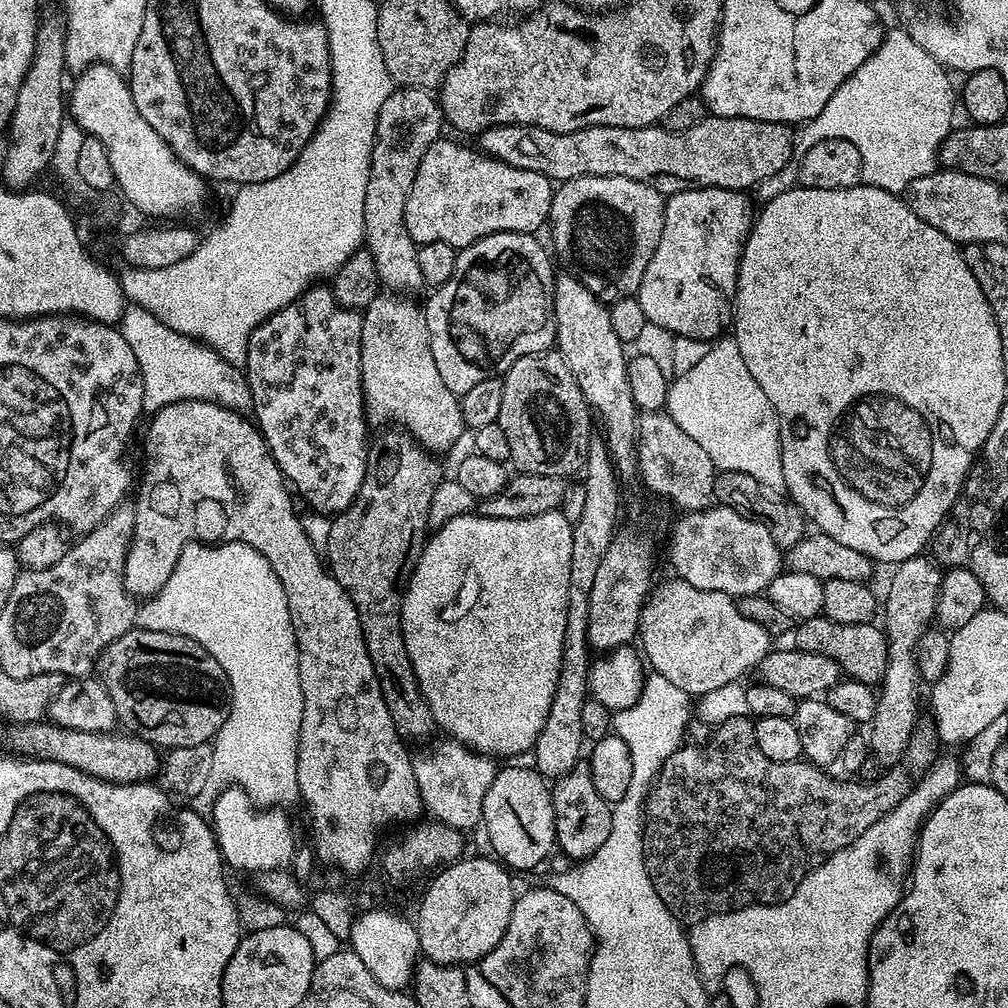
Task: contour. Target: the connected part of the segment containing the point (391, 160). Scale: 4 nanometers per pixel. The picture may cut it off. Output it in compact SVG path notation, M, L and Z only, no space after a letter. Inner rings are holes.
M397 87L388 95L386 102L382 102L382 110L378 110L376 141L372 147L372 159L368 162L366 202L364 203L364 238L366 247L376 263L381 285L388 287L389 284L392 287L389 289L396 294L408 294L408 284L416 280L416 276L412 276L412 251L417 249L418 245L410 238L406 230L404 203L414 186L414 178L422 162L422 154L426 154L426 150L433 142L441 139L440 124L442 125L442 113L437 97L423 88Z

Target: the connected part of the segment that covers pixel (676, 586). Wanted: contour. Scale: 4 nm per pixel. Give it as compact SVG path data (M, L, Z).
M679 578L657 583L640 615L638 644L643 659L652 663L652 672L662 674L666 682L674 682L678 690L692 698L702 697L751 673L770 651L768 643L768 632L758 622L742 618L733 597L707 592Z

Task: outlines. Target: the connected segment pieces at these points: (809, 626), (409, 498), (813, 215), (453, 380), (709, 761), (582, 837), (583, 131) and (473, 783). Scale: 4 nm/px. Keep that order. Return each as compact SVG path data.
M821 614L809 620L801 620L795 625L794 647L799 652L822 654L833 660L845 677L876 686L881 683L888 662L888 642L885 633L876 627L875 623L839 624Z
M396 426L384 431L388 430L389 432L382 433L377 440L375 437L374 447L368 453L368 473L364 476L354 502L346 511L339 513L333 519L336 521L328 528L326 568L348 591L358 610L364 641L376 671L380 693L386 702L386 710L390 710L390 718L394 718L398 734L408 742L424 739L427 741L433 735L431 732L435 730L436 724L414 674L410 654L406 652L400 611L408 580L416 569L420 551L423 550L430 532L428 511L432 508L432 499L435 498L436 487L440 484L440 464L436 461L439 459L412 437L411 432Z
M793 186L767 201L763 207L764 209L761 212L759 209L758 215L755 217L752 231L748 234L748 241L744 244L744 255L740 258L740 277L736 279L736 299L734 301L734 328L736 324L734 339L738 350L742 350L742 362L746 362L746 370L750 370L754 382L758 382L758 386L762 386L762 394L766 394L770 406L776 411L776 417L780 423L782 474L784 475L787 495L792 495L791 503L799 508L811 523L813 520L819 531L825 532L830 538L838 538L838 542L842 542L842 546L850 546L853 550L866 554L873 562L880 563L881 560L882 563L891 564L891 566L900 565L908 559L919 557L924 552L923 548L927 546L928 539L935 534L936 527L943 522L944 516L946 520L946 517L951 513L956 503L956 497L960 495L960 489L964 487L973 471L972 455L975 452L977 455L983 449L986 438L990 434L990 430L994 430L994 422L998 418L1002 406L1006 403L1006 396L1004 396L1006 366L1002 362L1002 338L998 334L998 326L994 322L990 302L986 302L986 294L982 294L982 286L978 286L972 268L966 266L966 258L961 245L946 234L942 234L942 230L934 230L934 226L922 222L922 218L918 218L918 214L914 214L911 207L895 192L867 186L838 190Z
M495 232L493 236L483 236L481 240L475 240L474 243L469 244L466 248L459 249L456 257L456 269L454 274L447 282L439 285L435 289L436 292L428 300L428 308L423 309L424 321L428 327L428 341L430 342L430 350L434 354L434 366L438 366L438 374L442 374L442 382L446 382L446 386L450 391L463 394L478 386L484 379L490 379L494 374L484 374L484 372L492 372L489 368L486 368L487 358L462 358L458 350L454 350L454 344L450 340L448 334L452 334L450 326L448 326L448 320L446 320L446 298L450 298L450 282L458 282L462 284L464 282L464 276L468 274L470 270L470 260L476 258L476 256L490 256L490 252L502 252L502 250L516 250L516 252L522 252L528 260L532 260L532 264L536 266L536 270L544 276L544 278L554 278L554 268L552 268L552 260L548 257L548 252L542 245L536 241L535 235L527 232Z
M748 716L730 718L721 724L715 725L712 737L706 744L695 746L681 746L660 767L660 773L652 781L652 787L648 790L648 799L644 802L644 865L648 871L650 882L662 898L662 902L675 914L685 925L699 925L707 916L717 916L723 912L734 912L738 908L750 908L754 904L779 904L800 884L800 880L806 874L810 874L822 862L826 862L838 850L850 846L878 818L882 818L881 812L876 812L876 796L868 800L868 782L847 784L844 780L834 780L826 776L819 767L807 762L795 764L783 764L782 762L770 762L762 750L758 750L758 738L756 737L756 725Z
M578 762L565 776L559 777L551 789L551 794L554 818L556 819L556 844L558 848L561 848L572 859L572 862L587 860L588 857L595 854L598 846L602 846L602 842L606 842L612 829L612 809L608 801L602 798L602 794L598 794L598 790L594 790L594 778L587 763Z
M713 116L690 126L685 132L671 132L663 126L647 128L619 128L618 126L594 126L579 128L573 132L555 132L529 124L499 124L479 133L479 151L493 156L503 164L522 170L534 170L553 182L573 180L579 176L625 176L631 180L641 180L644 184L659 185L659 180L685 180L688 186L702 188L755 189L761 180L777 176L789 167L794 148L794 132L787 124L762 122L741 116Z
M451 738L443 739L433 739L424 746L429 748L424 748L412 756L414 778L418 782L425 809L429 813L432 811L431 815L437 821L452 828L468 830L481 823L484 815L484 795L494 782L498 764L493 757L481 754L467 744Z

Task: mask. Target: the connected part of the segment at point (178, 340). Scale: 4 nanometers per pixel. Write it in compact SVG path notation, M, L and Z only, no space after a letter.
M134 303L125 307L118 327L126 342L130 342L130 350L134 350L134 358L140 367L145 409L165 408L183 400L217 399L216 368L223 369L225 363L214 349L178 330L170 330L170 326L166 326L154 314L150 314L150 310Z

